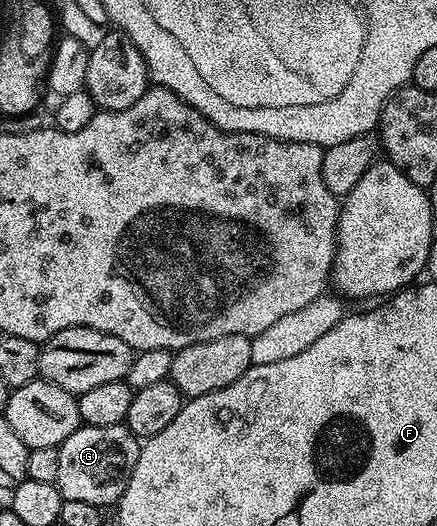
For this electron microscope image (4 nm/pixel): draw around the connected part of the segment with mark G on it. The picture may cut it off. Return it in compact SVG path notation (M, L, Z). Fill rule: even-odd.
M124 424L88 427L80 425L64 443L60 443L57 486L64 499L86 501L104 509L118 504L125 485L137 465L140 440Z

